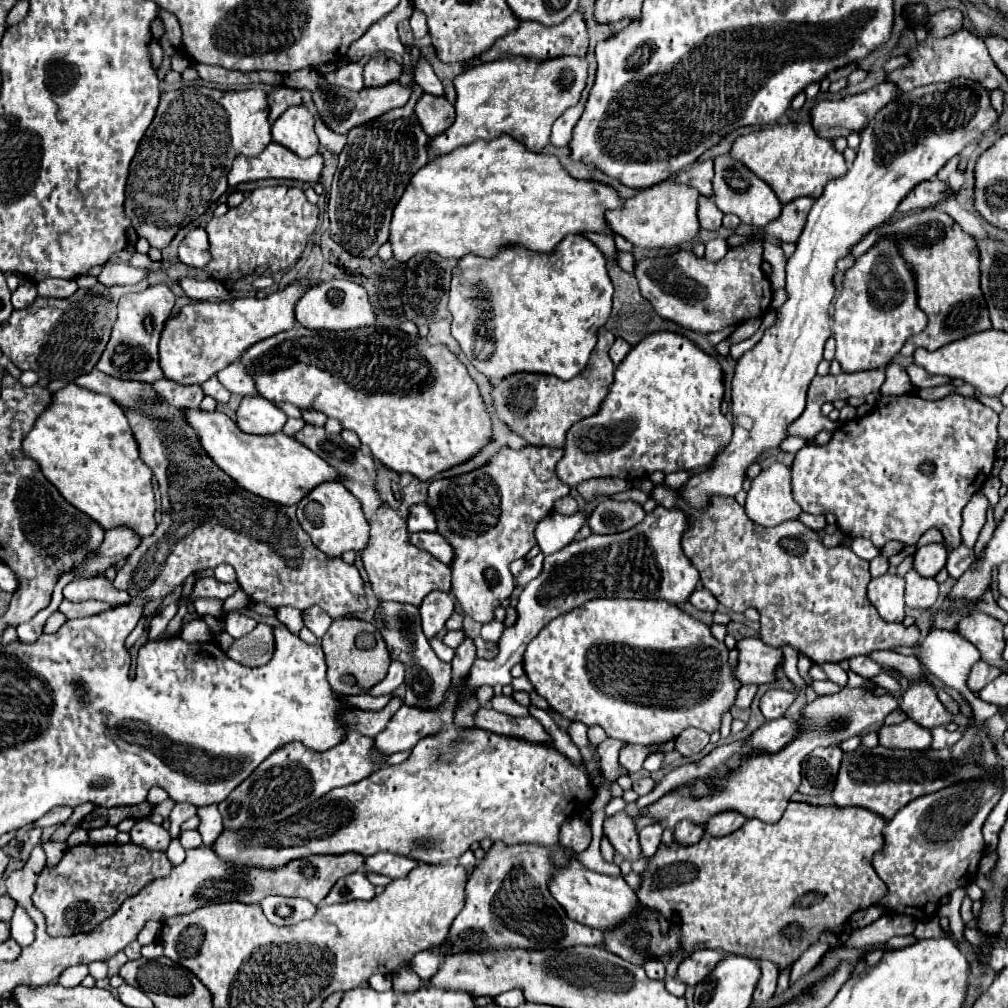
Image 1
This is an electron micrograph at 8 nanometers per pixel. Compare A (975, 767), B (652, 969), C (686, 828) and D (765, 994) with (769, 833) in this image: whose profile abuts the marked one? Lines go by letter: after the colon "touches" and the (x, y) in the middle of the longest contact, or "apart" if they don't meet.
A: touches (864, 808)
B: touches (650, 957)
C: touches (689, 844)
D: touches (773, 963)

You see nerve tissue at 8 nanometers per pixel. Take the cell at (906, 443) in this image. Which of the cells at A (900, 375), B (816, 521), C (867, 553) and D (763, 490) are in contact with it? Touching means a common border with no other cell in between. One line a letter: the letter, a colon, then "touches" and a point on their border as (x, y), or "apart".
A: touches (897, 395)
B: touches (813, 514)
C: touches (868, 540)
D: touches (791, 491)

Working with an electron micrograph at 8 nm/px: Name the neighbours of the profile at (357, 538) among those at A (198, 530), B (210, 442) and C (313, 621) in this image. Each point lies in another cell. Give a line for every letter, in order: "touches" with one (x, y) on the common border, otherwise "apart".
A: touches (311, 538)
B: touches (314, 487)
C: apart

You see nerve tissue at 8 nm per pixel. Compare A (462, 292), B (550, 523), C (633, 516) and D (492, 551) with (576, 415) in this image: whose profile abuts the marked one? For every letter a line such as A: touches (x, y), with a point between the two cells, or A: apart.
A: touches (556, 375)
B: apart
C: apart
D: touches (545, 446)

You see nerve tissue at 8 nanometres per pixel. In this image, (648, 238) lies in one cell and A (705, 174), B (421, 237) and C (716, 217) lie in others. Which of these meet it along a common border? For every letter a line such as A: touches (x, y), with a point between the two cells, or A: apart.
A: touches (688, 186)
B: touches (605, 217)
C: touches (697, 213)

